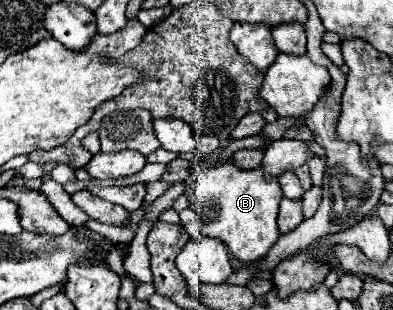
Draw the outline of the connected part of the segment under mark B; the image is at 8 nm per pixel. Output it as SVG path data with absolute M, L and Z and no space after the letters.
M220 162L204 170L196 180L192 208L202 220L202 234L222 240L240 262L254 264L268 254L280 236L276 226L280 200L278 180L266 180L262 168L244 172L232 162Z

